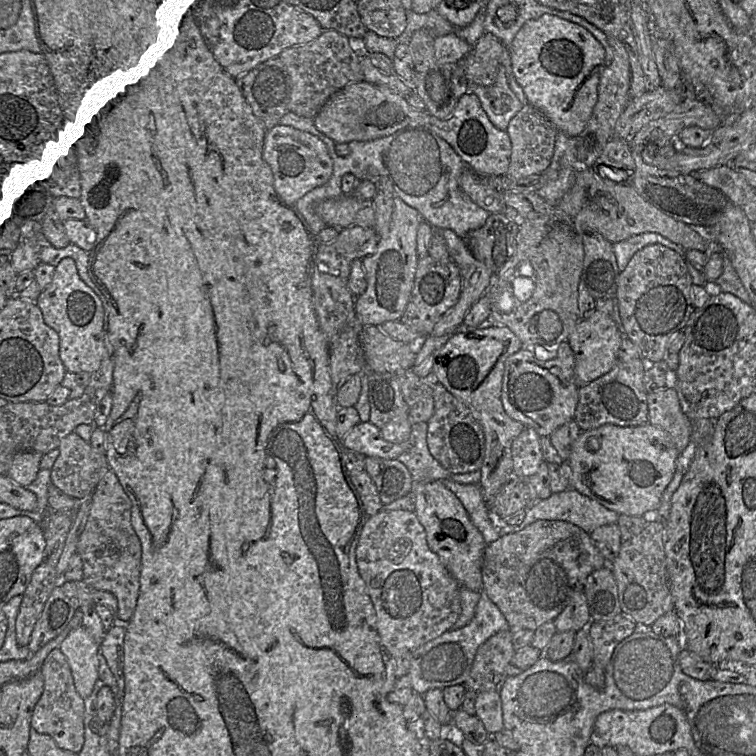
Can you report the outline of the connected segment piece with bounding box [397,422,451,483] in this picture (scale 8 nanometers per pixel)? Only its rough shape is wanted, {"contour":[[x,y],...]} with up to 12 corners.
{"contour":[[425,422],[411,425],[410,448],[397,460],[414,482],[451,475],[429,453]]}

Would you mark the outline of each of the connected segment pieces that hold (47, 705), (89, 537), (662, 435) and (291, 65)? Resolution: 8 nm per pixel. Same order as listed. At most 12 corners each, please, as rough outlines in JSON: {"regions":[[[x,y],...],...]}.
{"regions":[[[52,650],[31,727],[78,754],[85,700],[66,656]],[[109,467],[77,544],[82,582],[116,597],[120,624],[140,590],[130,498]],[[650,424],[579,430],[568,489],[650,517],[678,451]],[[323,30],[278,58],[287,109],[313,119],[363,79],[348,38]]]}

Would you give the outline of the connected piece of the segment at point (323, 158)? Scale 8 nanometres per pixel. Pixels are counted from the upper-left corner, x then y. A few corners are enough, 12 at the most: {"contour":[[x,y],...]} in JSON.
{"contour":[[266,130],[262,158],[288,205],[324,184],[332,159],[316,136]]}

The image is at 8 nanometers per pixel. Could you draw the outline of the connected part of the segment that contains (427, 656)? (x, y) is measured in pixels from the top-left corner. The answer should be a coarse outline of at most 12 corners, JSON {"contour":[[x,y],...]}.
{"contour":[[485,592],[466,626],[411,652],[415,693],[463,685],[478,647],[509,630]]}

